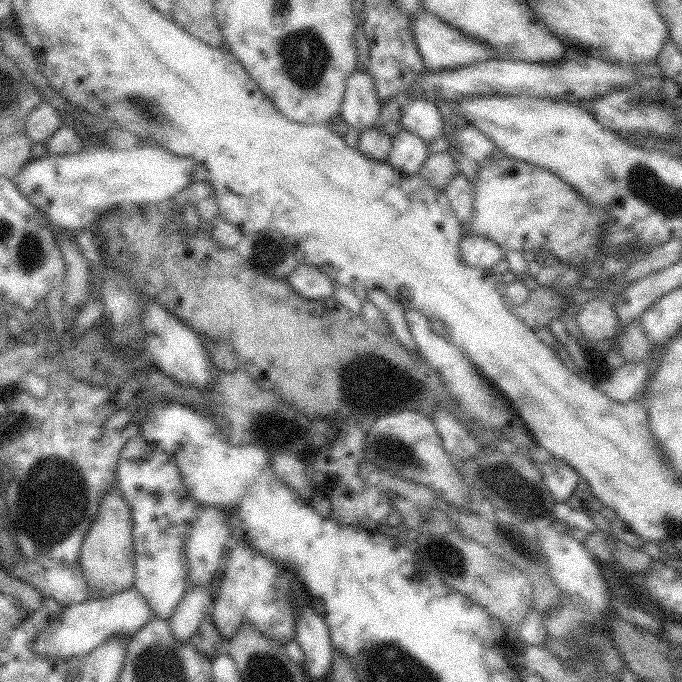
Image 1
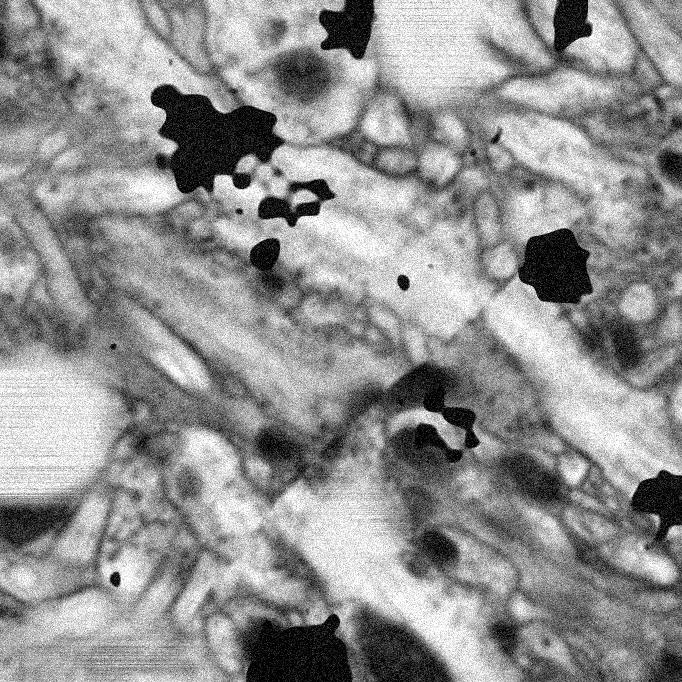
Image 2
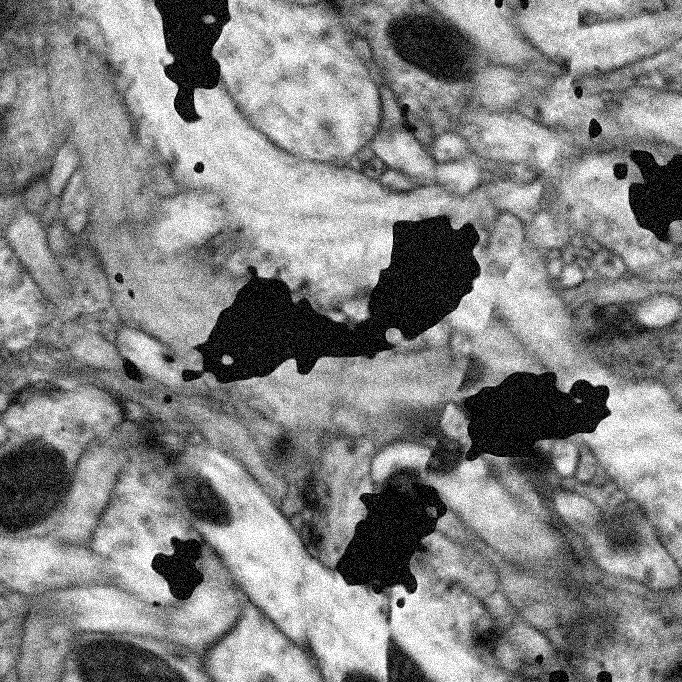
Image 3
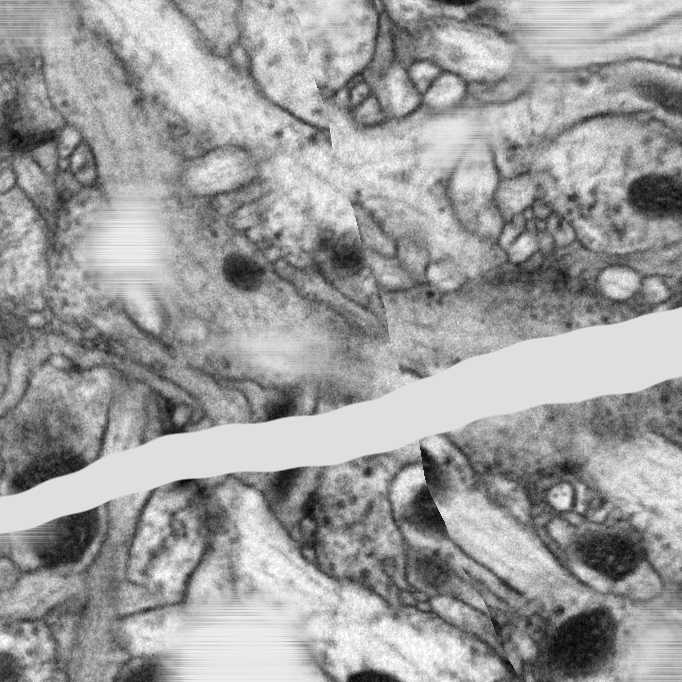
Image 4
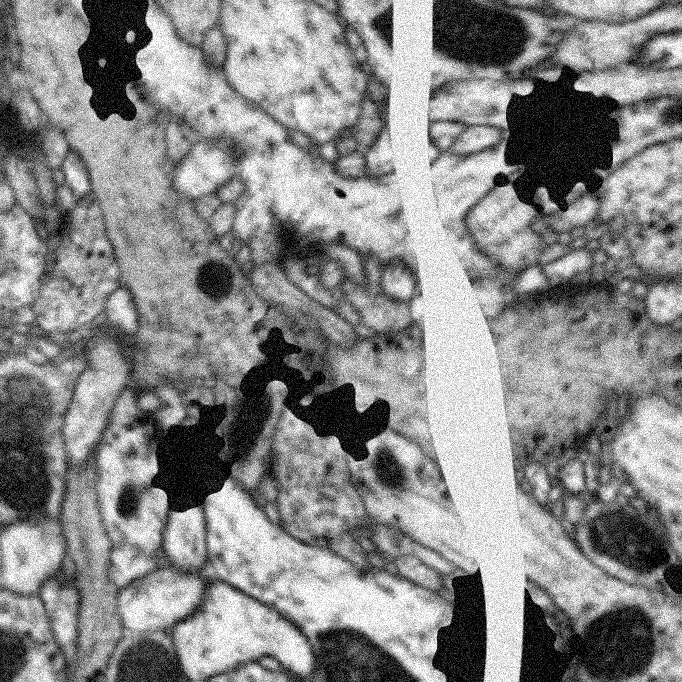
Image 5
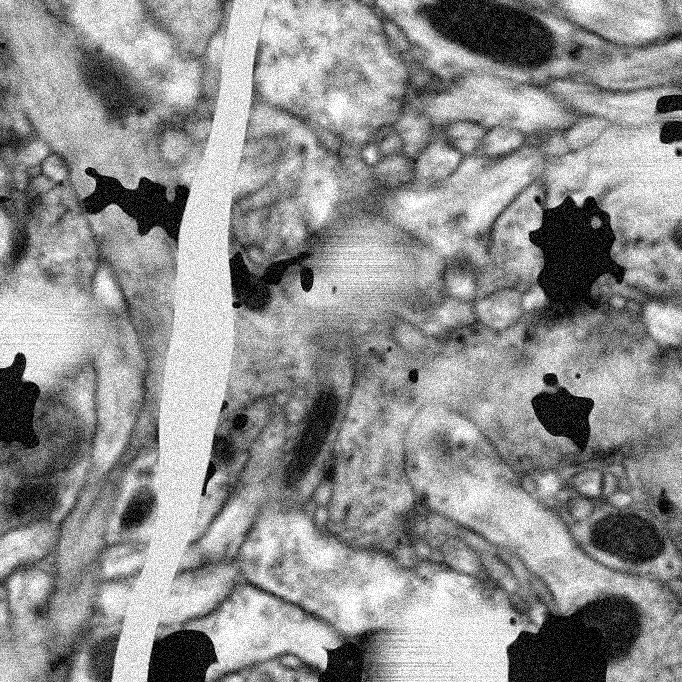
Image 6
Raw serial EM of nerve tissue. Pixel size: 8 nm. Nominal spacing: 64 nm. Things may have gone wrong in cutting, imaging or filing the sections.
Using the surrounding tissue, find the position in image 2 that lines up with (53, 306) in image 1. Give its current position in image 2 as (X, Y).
(42, 298)

